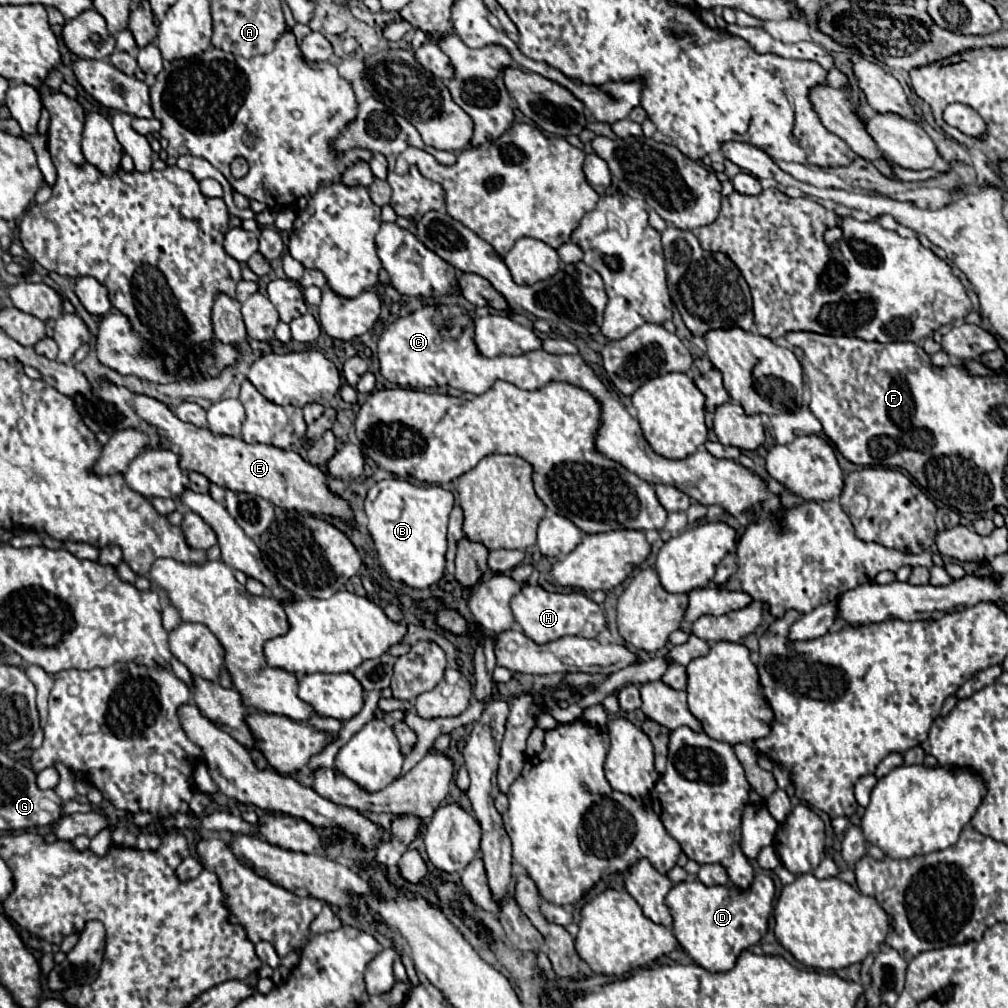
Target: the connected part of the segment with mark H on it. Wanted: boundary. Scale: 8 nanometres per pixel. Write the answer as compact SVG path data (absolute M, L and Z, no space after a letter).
M525 585L521 593L511 599L511 609L515 621L523 627L525 635L539 645L561 639L565 635L597 637L605 629L603 609L581 593L547 593L539 585Z

